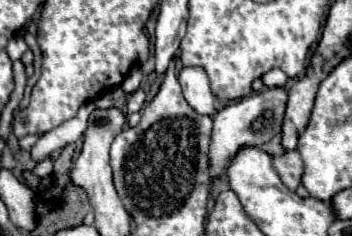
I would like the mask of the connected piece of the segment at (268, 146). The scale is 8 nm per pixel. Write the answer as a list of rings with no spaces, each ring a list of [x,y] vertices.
[[[275,135],[269,143],[265,143],[265,145],[261,145],[261,149],[265,151],[265,153],[269,153],[269,155],[283,155],[285,151],[283,151],[283,147],[281,147],[281,135]]]

